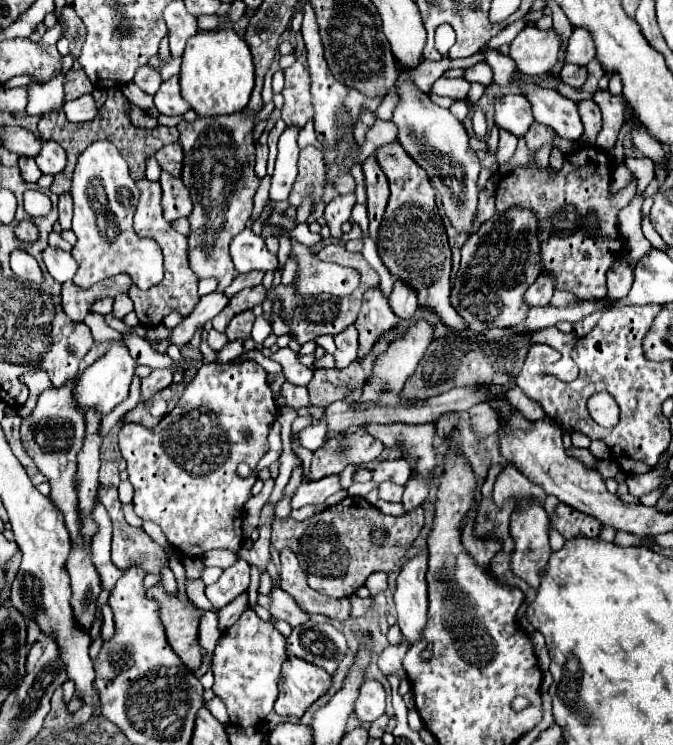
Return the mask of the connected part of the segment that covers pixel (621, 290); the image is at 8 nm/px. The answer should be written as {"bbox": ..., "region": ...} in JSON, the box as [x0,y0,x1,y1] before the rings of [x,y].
{"bbox":[606,258,634,298],"region":[[[618,258],[618,262],[614,262],[614,266],[606,272],[606,286],[608,286],[608,294],[612,298],[626,298],[632,286],[634,274],[632,274],[632,266],[628,264],[626,258]]]}

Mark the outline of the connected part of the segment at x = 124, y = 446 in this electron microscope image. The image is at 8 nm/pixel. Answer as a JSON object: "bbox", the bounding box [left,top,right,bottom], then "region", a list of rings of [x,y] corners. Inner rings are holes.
{"bbox":[118,360,276,556],"region":[[[246,360],[242,364],[204,364],[198,370],[198,374],[186,384],[186,390],[184,390],[182,398],[178,400],[178,406],[168,416],[164,416],[156,428],[148,430],[148,428],[142,428],[140,424],[124,424],[120,434],[118,434],[120,452],[122,452],[122,458],[128,462],[128,476],[130,476],[130,482],[134,484],[134,512],[136,512],[136,516],[142,518],[142,520],[150,520],[150,522],[158,524],[162,528],[162,532],[166,534],[168,542],[172,544],[172,548],[182,552],[182,554],[184,554],[184,548],[186,548],[186,556],[202,556],[206,550],[212,550],[212,548],[226,548],[226,550],[238,552],[242,548],[242,542],[244,542],[244,536],[242,536],[242,508],[244,508],[244,504],[250,496],[250,488],[256,482],[256,464],[270,450],[268,448],[268,432],[270,432],[270,424],[274,420],[276,420],[276,402],[274,402],[270,386],[268,386],[268,374],[258,362]],[[246,426],[252,426],[250,440],[244,438]],[[240,462],[246,462],[252,468],[252,474],[246,480],[236,476],[236,466]]]}

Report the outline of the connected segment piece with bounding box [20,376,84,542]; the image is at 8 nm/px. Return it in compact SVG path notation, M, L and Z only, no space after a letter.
M78 376L70 378L70 382L64 382L60 388L48 388L40 394L38 404L34 412L22 422L20 434L26 452L30 458L34 458L38 470L50 480L52 502L62 510L66 518L66 528L74 542L82 542L80 538L80 520L78 520L78 498L74 488L74 476L76 476L76 454L82 448L84 438L84 416L82 412L74 410L74 382Z

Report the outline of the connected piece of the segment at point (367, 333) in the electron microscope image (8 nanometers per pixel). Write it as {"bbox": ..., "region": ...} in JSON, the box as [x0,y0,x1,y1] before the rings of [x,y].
{"bbox":[356,288,398,360],"region":[[[372,288],[364,294],[362,310],[356,320],[356,330],[358,330],[358,360],[362,360],[372,346],[386,334],[388,330],[398,326],[398,318],[392,314],[388,306],[388,298],[382,296],[380,288]]]}

